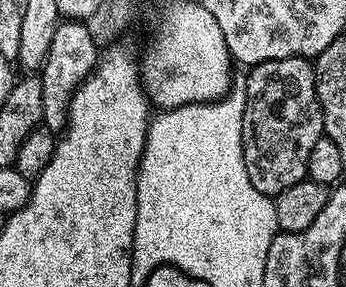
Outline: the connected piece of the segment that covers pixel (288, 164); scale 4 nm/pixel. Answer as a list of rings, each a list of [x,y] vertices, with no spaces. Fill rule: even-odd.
[[[283,58],[266,60],[247,71],[248,79],[242,82],[244,88],[244,115],[242,116],[242,156],[246,164],[246,176],[258,192],[275,196],[294,188],[294,184],[308,178],[310,156],[314,144],[325,137],[324,117],[316,91],[316,68],[306,58]]]

